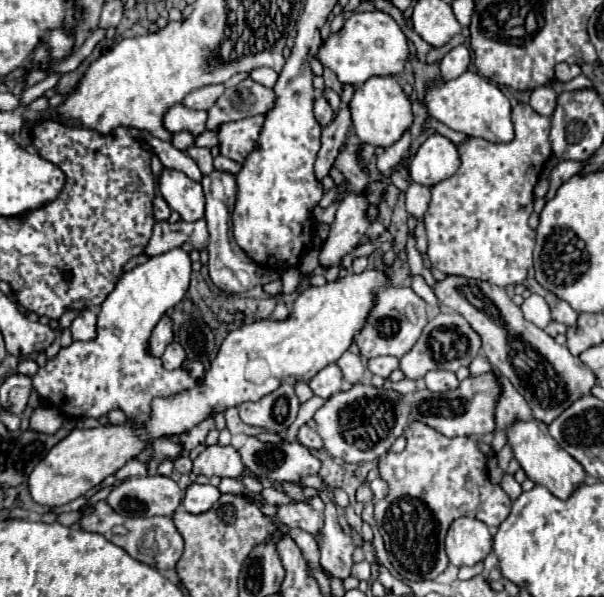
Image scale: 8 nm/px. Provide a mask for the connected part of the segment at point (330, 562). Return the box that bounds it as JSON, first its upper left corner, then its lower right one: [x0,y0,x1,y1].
[320,505,354,579]

